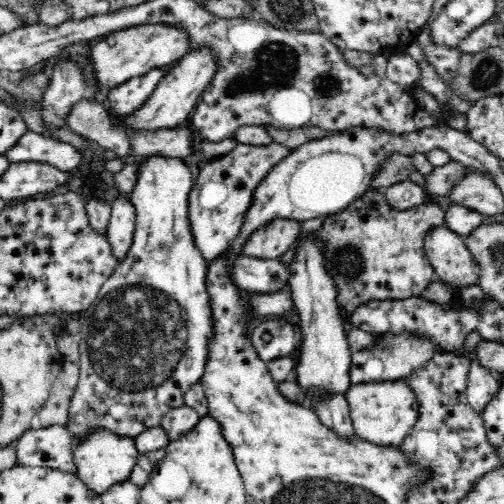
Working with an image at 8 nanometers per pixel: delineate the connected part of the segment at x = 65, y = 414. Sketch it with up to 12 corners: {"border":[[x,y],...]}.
{"border":[[78,362],[63,363],[30,429],[67,428]]}

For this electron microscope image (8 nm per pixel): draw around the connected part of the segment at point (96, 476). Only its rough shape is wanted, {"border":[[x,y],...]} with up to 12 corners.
{"border":[[90,428],[74,449],[77,476],[101,496],[129,481],[134,438]]}

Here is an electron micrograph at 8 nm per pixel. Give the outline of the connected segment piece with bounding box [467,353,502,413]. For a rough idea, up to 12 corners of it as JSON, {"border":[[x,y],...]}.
{"border":[[471,359],[467,399],[478,412],[502,384]]}

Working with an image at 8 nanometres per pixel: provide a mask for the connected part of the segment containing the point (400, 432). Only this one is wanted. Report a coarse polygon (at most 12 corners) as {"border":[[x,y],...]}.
{"border":[[405,379],[350,384],[355,434],[399,446],[419,419]]}

